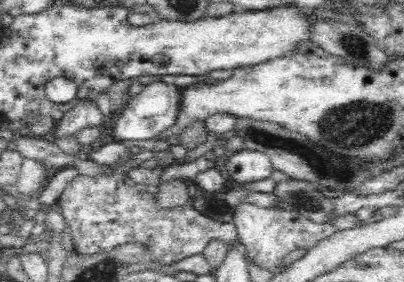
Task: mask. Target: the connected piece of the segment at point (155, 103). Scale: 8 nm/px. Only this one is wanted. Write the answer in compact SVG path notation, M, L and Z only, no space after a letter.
M156 81L143 87L143 91L134 96L128 96L126 106L116 115L112 126L112 135L116 141L141 141L141 139L156 139L168 127L173 125L179 107L179 87Z

